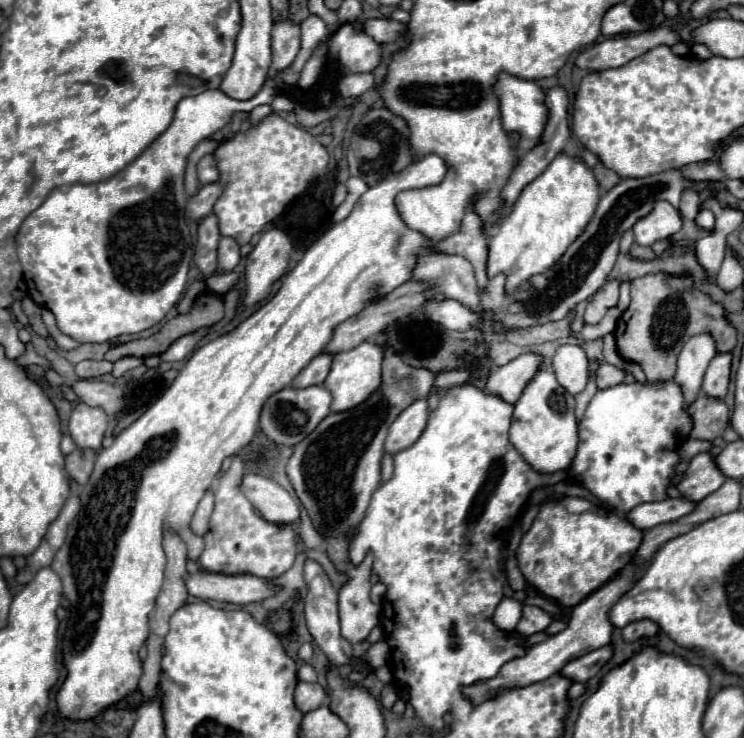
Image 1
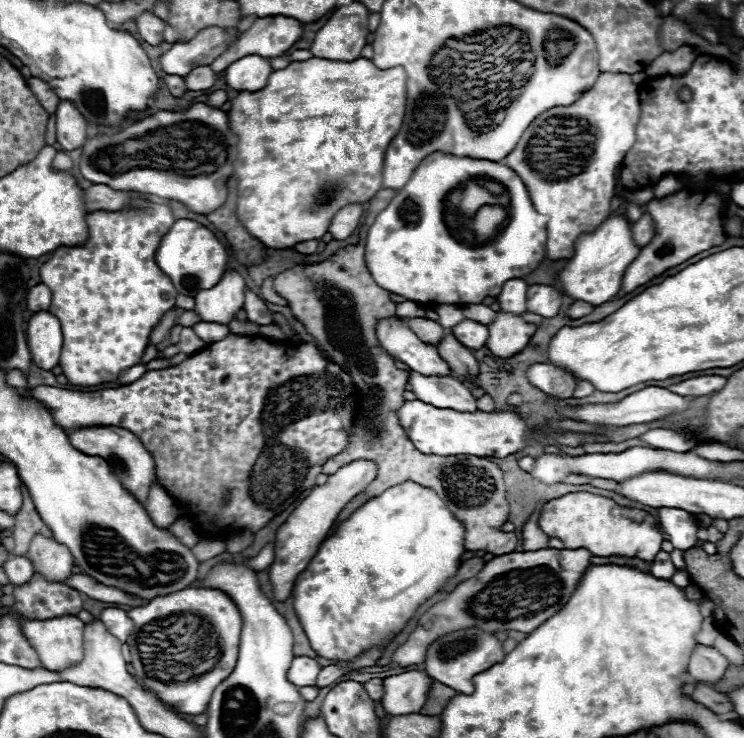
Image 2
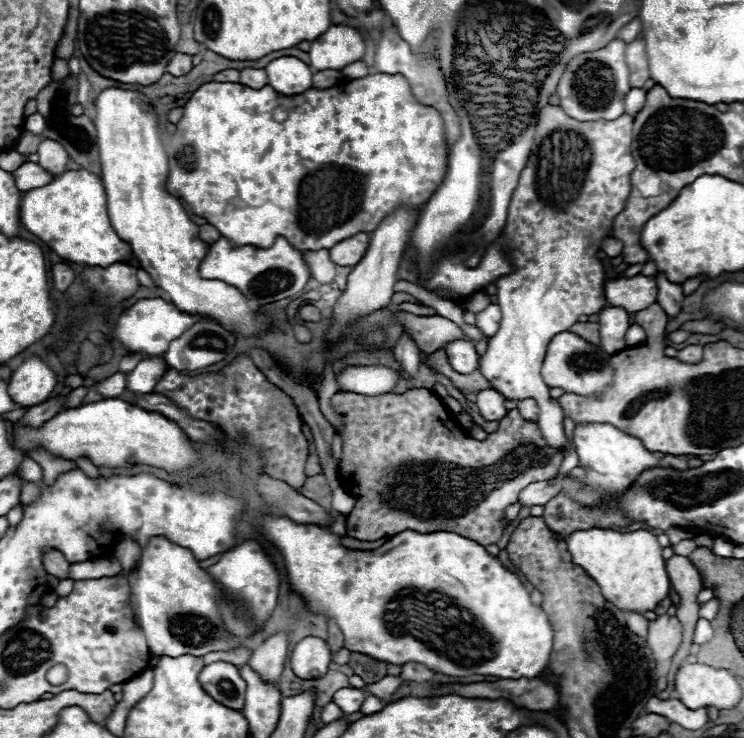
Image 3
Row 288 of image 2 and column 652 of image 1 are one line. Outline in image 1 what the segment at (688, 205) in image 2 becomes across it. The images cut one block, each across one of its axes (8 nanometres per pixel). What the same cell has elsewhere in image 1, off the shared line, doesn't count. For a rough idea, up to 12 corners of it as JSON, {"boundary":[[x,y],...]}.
{"boundary":[[636,620],[622,628],[626,640],[638,640],[658,632],[656,622]]}

